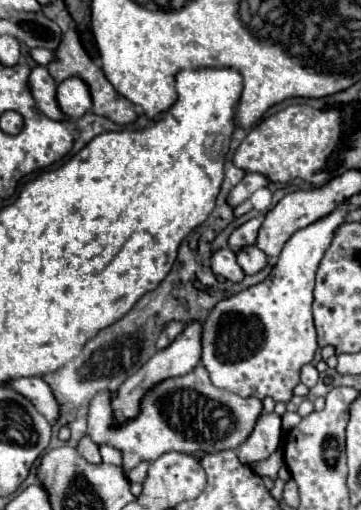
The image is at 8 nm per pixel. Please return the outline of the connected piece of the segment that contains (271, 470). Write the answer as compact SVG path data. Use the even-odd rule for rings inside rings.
M279 450L273 452L273 456L269 456L269 460L251 464L251 468L253 468L259 476L263 476L263 478L271 478L271 480L277 480L277 472L279 472L281 466L283 466L283 454L281 454Z

